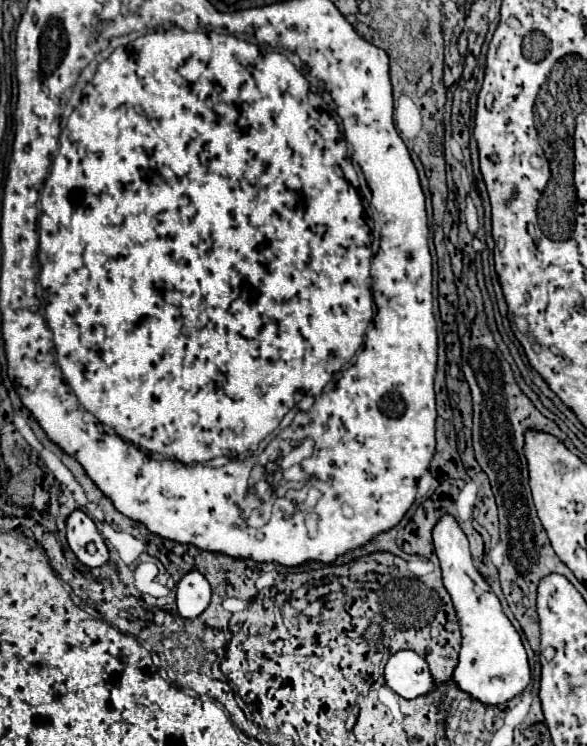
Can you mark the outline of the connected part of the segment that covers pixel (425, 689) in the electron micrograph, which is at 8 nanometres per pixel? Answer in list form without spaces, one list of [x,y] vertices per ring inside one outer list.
[[[397,651],[385,665],[387,685],[405,699],[415,699],[435,691],[435,679],[427,661],[415,651]]]

